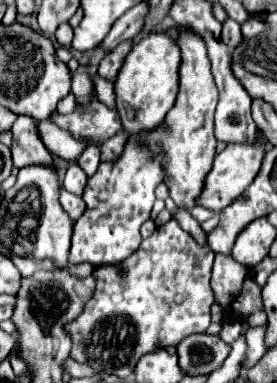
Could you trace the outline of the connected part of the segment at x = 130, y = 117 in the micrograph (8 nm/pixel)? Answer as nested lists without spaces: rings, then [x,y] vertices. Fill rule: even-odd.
[[[150,33],[138,45],[132,47],[114,83],[118,113],[128,133],[154,129],[164,121],[166,113],[172,109],[178,95],[178,69],[180,69],[180,47],[176,39],[170,37],[168,33]]]

